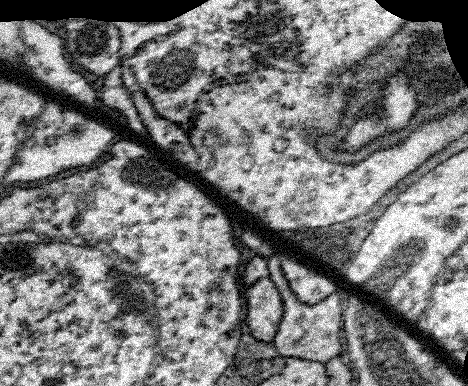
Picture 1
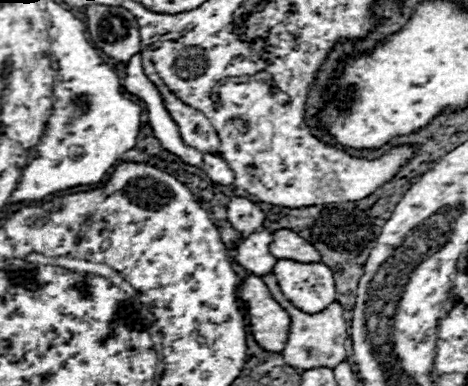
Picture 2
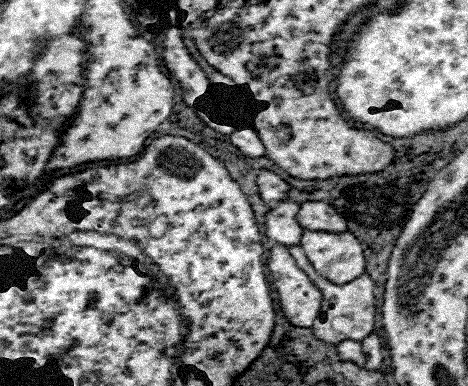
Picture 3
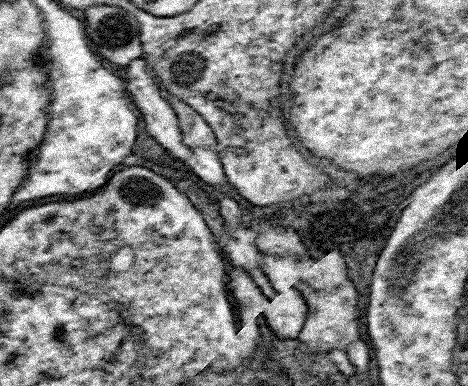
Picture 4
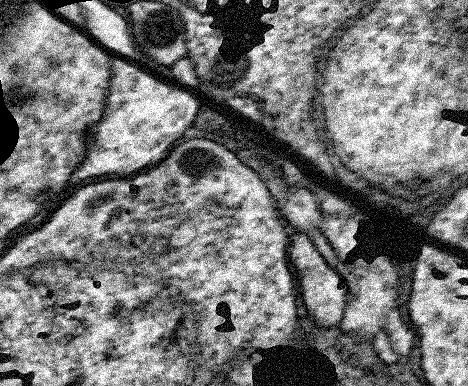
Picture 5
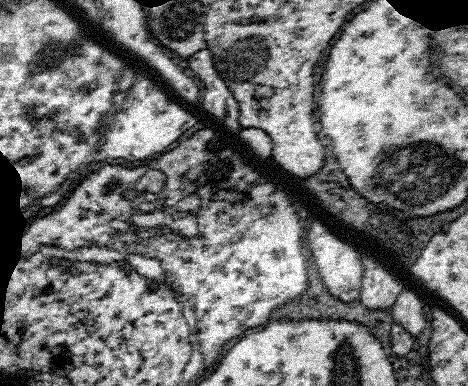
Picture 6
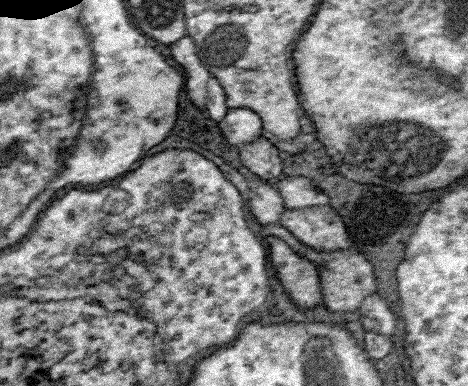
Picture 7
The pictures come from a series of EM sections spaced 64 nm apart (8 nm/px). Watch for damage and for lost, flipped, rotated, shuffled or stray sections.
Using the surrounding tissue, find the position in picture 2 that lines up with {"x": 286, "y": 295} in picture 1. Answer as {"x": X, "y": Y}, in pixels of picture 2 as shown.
{"x": 290, "y": 311}

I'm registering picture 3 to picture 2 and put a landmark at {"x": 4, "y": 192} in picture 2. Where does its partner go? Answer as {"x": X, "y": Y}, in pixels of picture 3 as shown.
{"x": 37, "y": 163}

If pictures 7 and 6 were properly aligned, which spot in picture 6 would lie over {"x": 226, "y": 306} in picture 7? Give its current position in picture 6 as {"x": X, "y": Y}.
{"x": 258, "y": 288}

